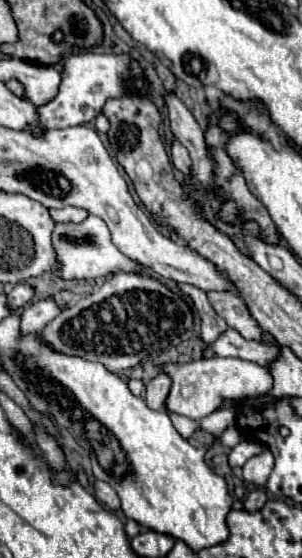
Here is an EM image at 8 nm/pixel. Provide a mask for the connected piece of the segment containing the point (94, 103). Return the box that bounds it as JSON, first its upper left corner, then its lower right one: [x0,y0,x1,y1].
[38,54,144,128]

